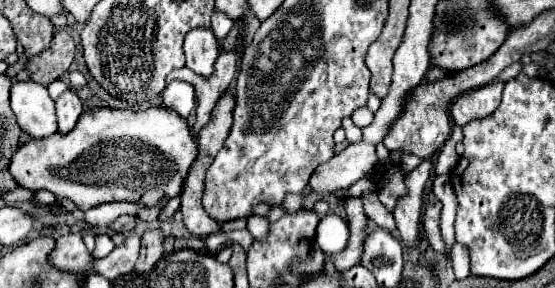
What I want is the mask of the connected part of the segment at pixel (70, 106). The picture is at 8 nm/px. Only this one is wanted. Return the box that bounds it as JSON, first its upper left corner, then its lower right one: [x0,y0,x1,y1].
[57,87,83,133]

